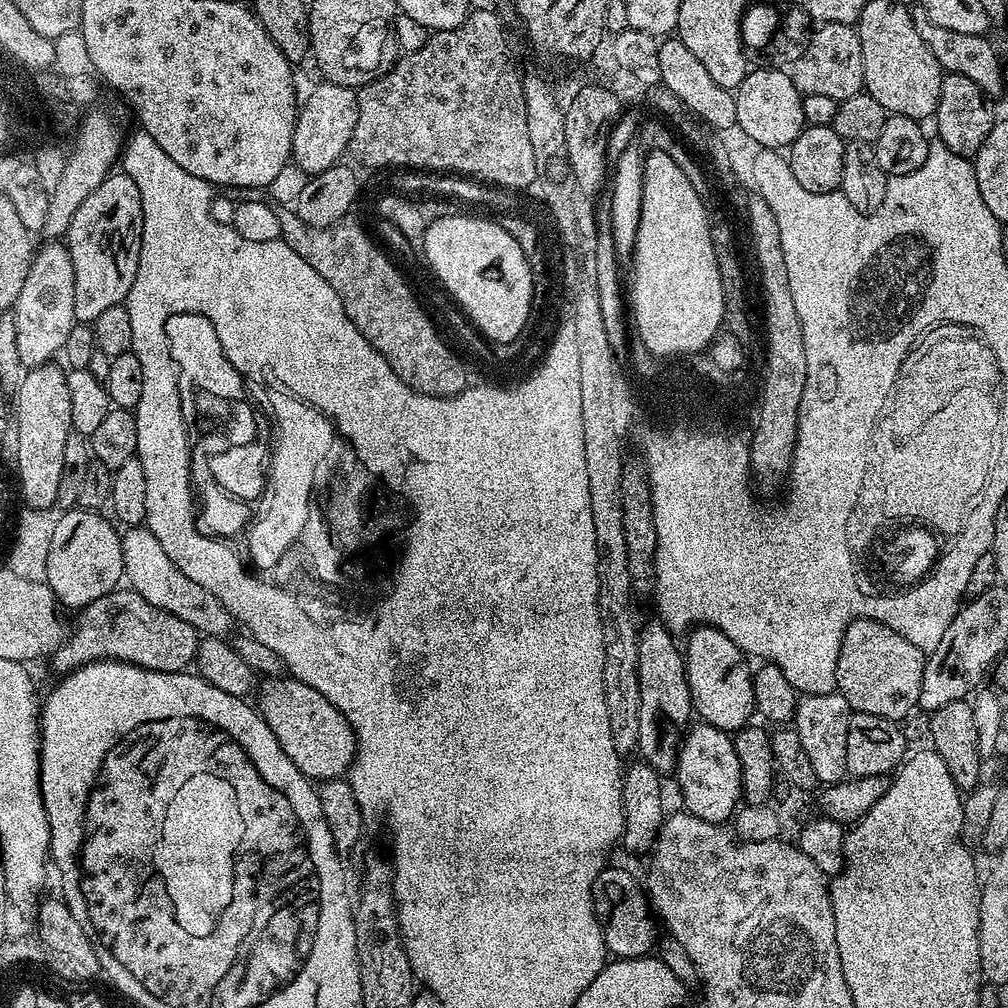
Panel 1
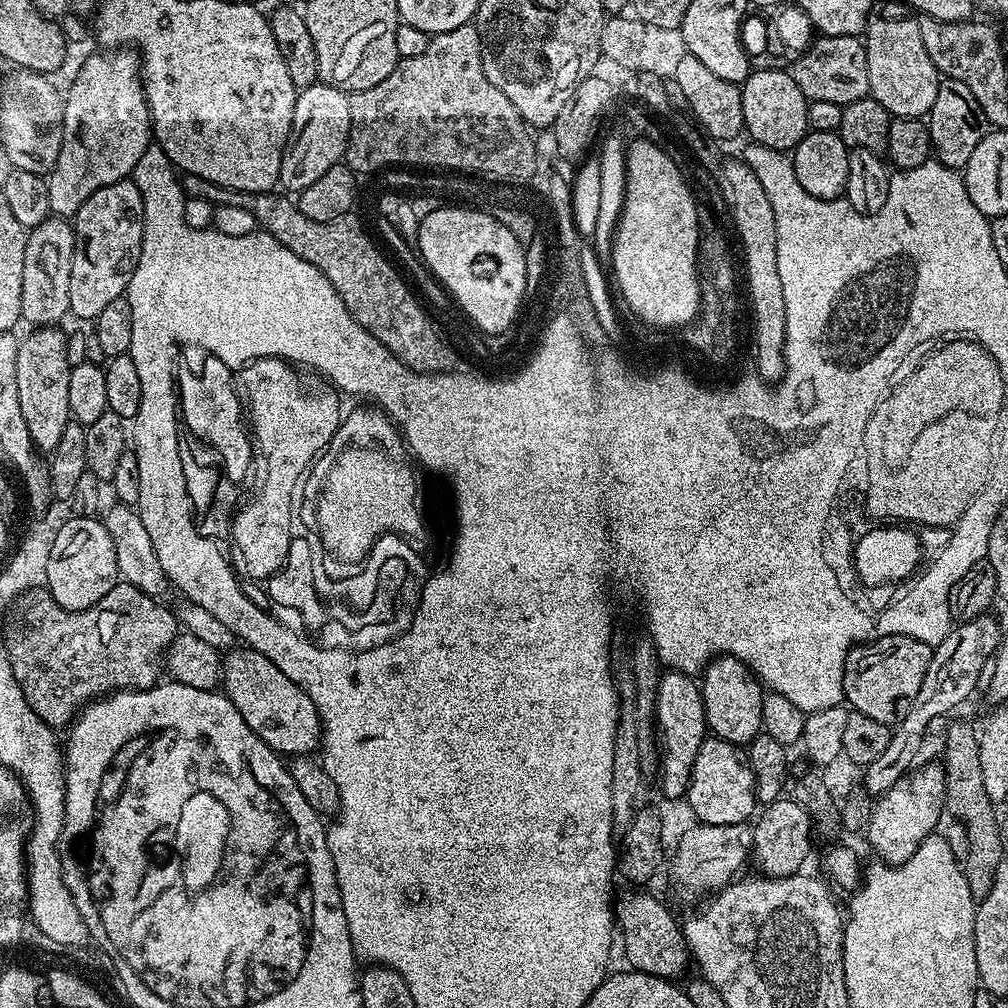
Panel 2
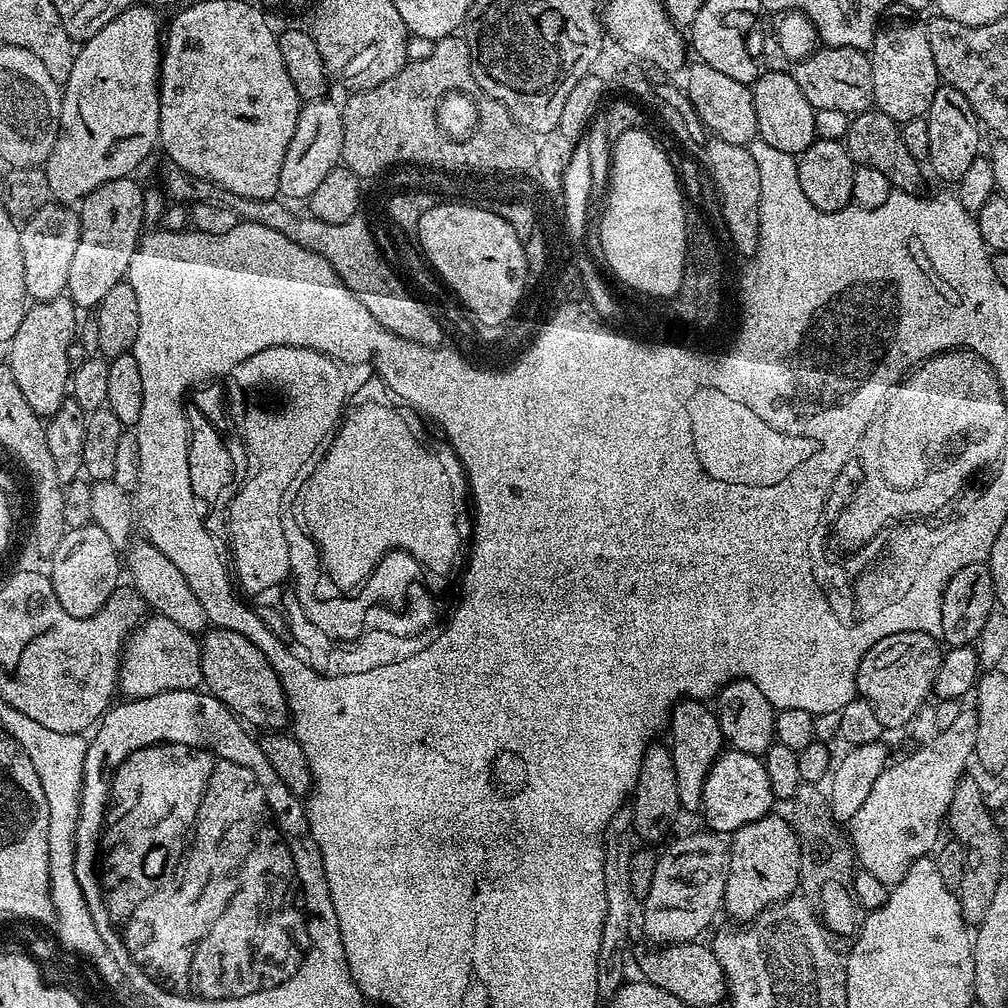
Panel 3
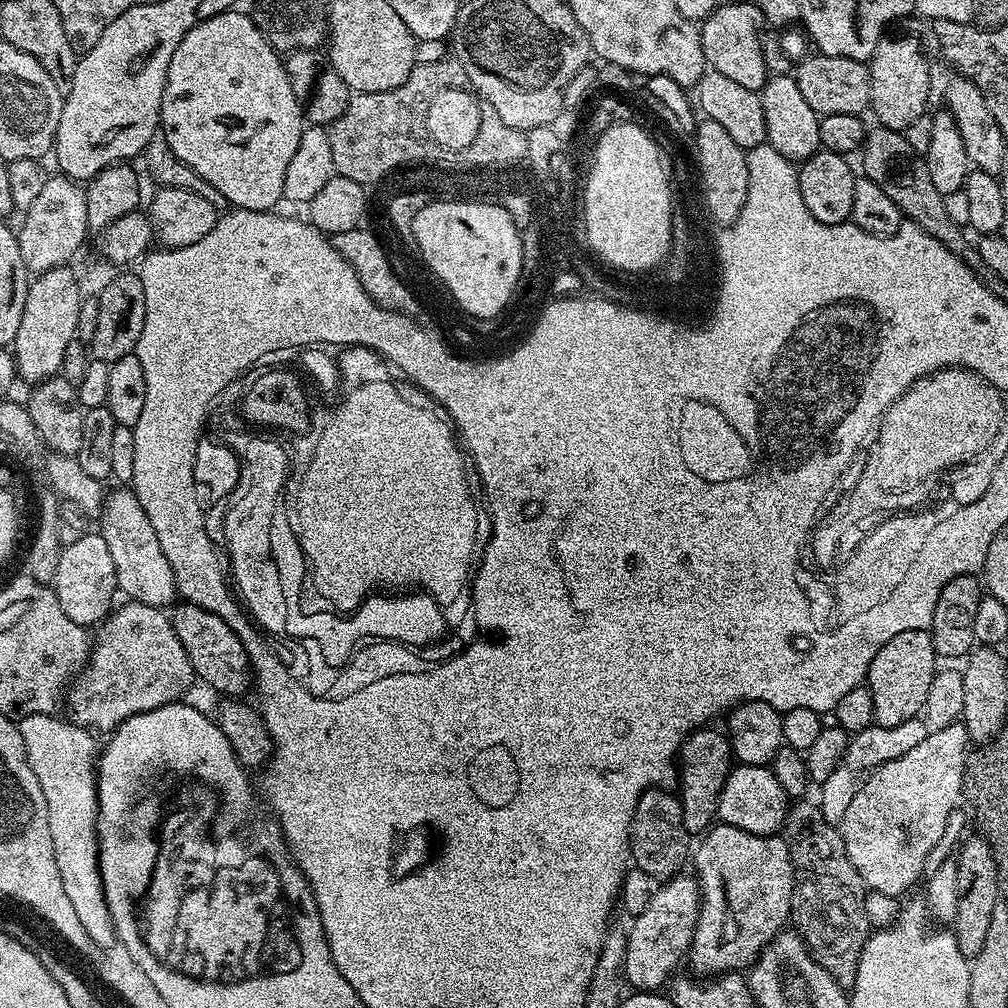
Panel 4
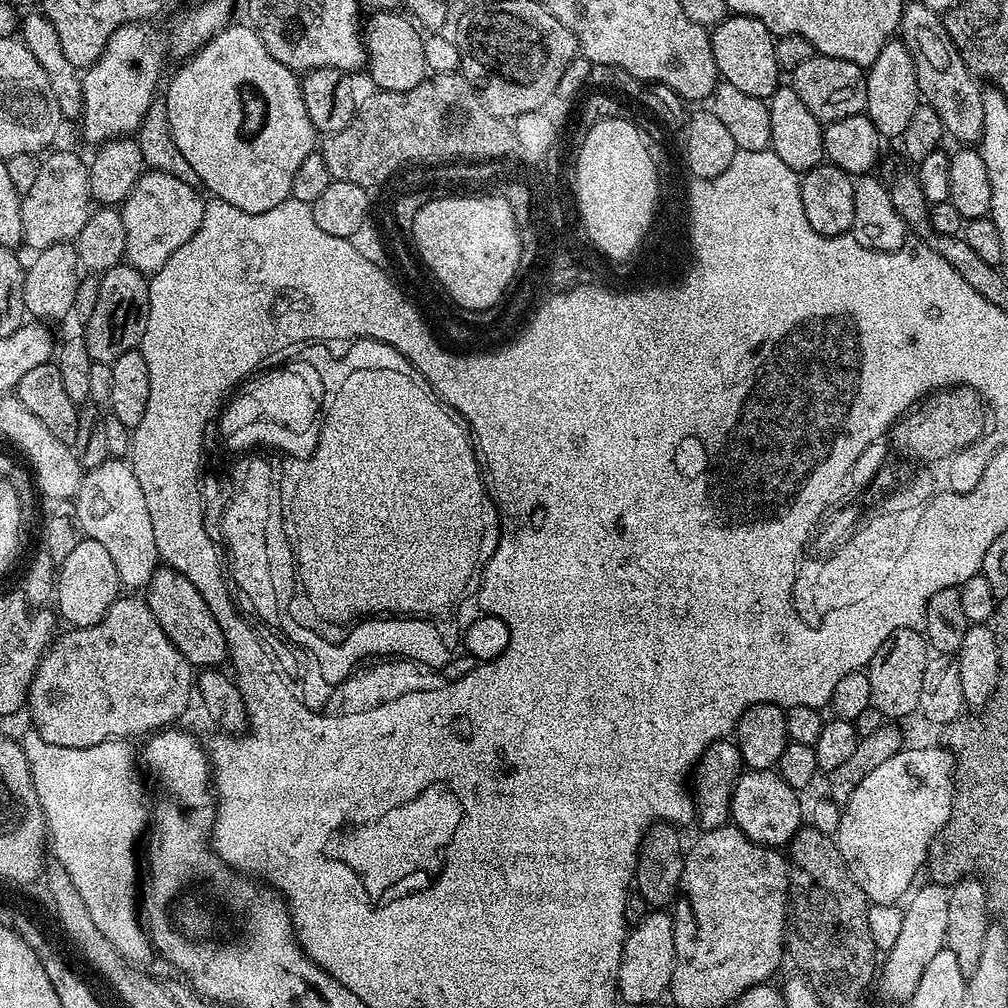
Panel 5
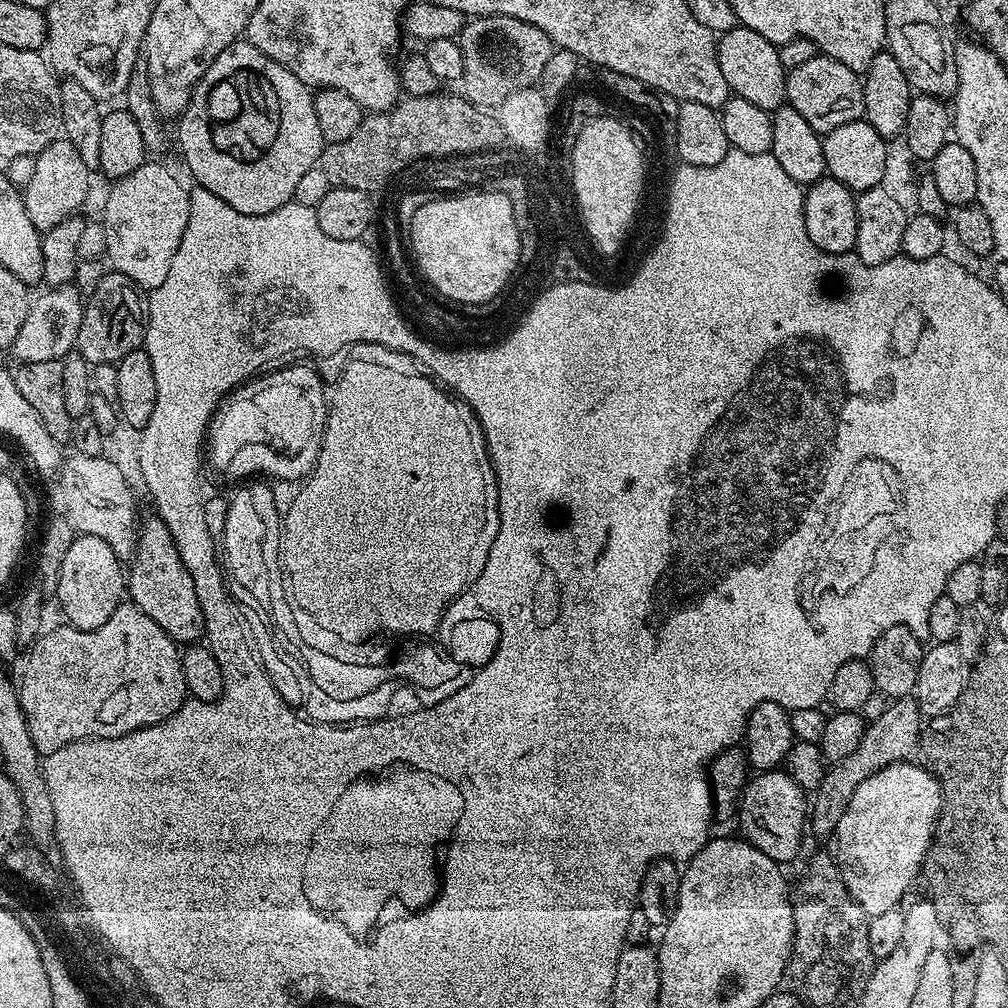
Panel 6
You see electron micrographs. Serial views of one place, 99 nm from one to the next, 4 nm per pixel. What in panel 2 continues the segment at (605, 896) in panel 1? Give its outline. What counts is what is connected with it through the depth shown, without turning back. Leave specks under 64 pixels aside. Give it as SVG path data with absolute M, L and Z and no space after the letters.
M628 890L624 897L614 904L614 920L618 925L618 936L624 939L624 956L629 969L660 976L663 980L680 978L690 968L688 943L684 940L681 921L672 917L672 912L664 904L659 904L648 890Z

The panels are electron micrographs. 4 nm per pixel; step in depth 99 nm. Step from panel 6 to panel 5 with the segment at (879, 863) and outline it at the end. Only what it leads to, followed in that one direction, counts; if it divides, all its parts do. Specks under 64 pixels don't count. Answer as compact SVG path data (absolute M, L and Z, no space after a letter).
M904 746L900 752L883 762L882 766L875 767L862 779L849 800L842 804L840 825L834 835L836 848L842 854L852 880L858 882L871 903L895 904L903 901L917 883L916 875L922 872L928 859L928 847L932 845L932 840L940 833L942 826L946 826L952 813L953 763L953 753L947 747Z

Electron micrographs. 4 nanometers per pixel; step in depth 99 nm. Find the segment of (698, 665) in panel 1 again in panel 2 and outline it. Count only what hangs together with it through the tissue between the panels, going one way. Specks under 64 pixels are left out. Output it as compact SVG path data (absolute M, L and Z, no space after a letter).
M718 656L709 662L702 673L699 686L708 730L715 739L746 746L762 731L762 702L765 689L738 658Z

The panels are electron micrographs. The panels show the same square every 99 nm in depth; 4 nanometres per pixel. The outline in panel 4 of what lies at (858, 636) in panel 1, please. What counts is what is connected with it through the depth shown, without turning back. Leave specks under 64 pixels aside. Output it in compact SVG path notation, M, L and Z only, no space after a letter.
M906 630L882 645L869 664L866 686L874 698L874 721L882 727L897 728L925 711L930 684L938 671L938 657L929 631Z

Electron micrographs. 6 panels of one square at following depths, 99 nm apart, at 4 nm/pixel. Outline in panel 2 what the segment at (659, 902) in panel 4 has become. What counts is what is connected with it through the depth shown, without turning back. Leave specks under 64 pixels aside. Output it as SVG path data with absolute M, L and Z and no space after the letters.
M699 822L693 825L693 828L688 828L681 834L680 841L676 844L676 853L673 856L671 853L672 880L676 883L678 891L685 892L688 896L704 898L713 890L733 883L734 877L741 871L740 864L746 863L747 860L749 863L753 825L748 822L730 826L714 826Z

